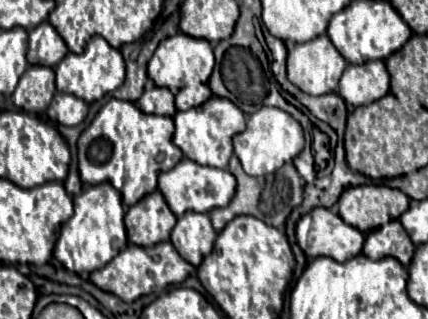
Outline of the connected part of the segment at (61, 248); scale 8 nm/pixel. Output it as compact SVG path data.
M111 183L85 187L81 195L73 197L75 211L67 223L63 223L55 243L54 257L62 266L74 273L91 273L105 267L121 249L127 247L127 235L123 225L123 201Z

